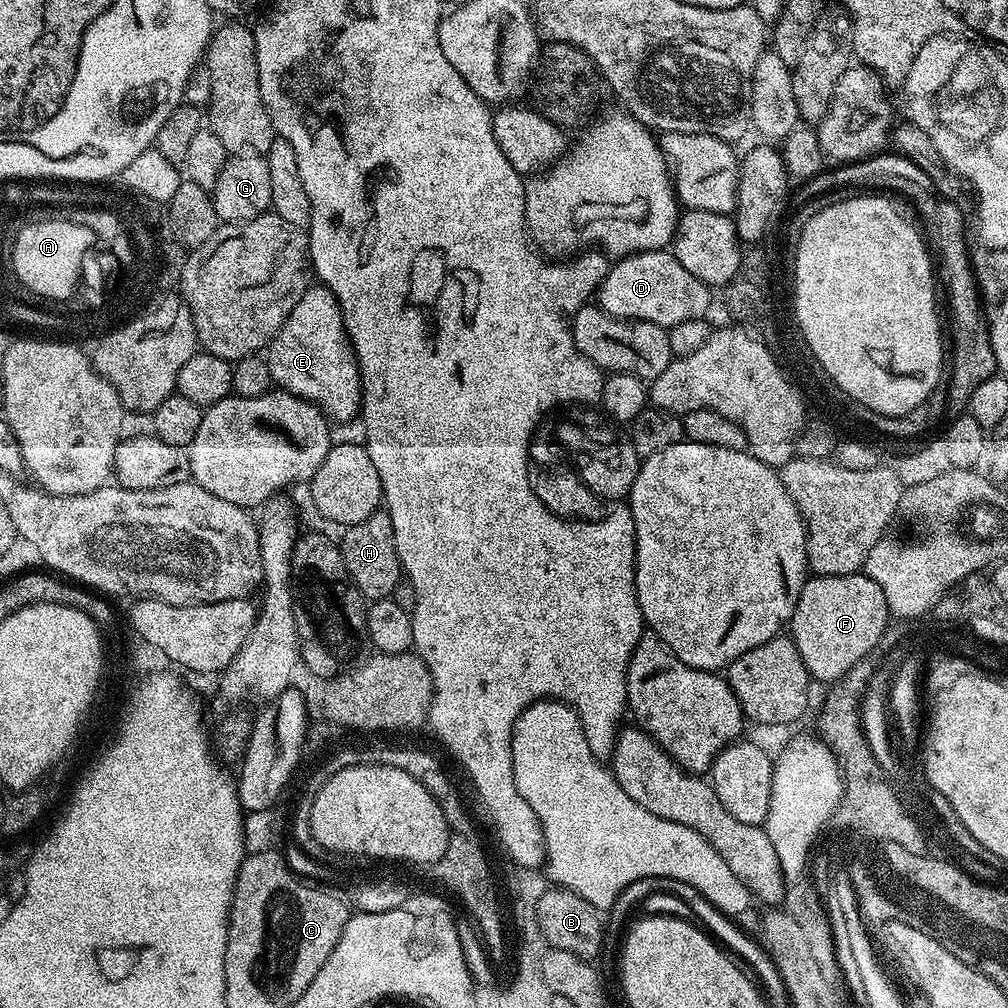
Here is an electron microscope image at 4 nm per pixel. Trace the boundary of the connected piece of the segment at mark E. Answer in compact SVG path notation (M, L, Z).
M309 286L302 298L298 298L294 310L290 310L286 322L268 345L266 359L273 381L283 391L300 400L309 400L324 411L329 421L357 419L360 411L360 367L356 361L356 352L348 340L348 331L344 328L342 310L338 306L335 294L329 288Z

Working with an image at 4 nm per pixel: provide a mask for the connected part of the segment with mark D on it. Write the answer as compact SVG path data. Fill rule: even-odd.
M661 250L659 252L635 252L632 256L619 257L609 267L606 278L598 289L598 307L611 316L618 316L621 320L645 320L654 322L663 328L678 326L678 322L690 322L707 317L708 307L712 304L713 293L707 284L703 284L671 251Z

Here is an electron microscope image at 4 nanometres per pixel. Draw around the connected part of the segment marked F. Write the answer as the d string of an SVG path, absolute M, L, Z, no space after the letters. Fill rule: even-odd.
M863 571L837 576L812 574L805 579L798 594L790 621L790 635L809 677L813 681L835 682L856 662L879 649L883 632L889 623L886 594L882 594L882 586L864 575Z

